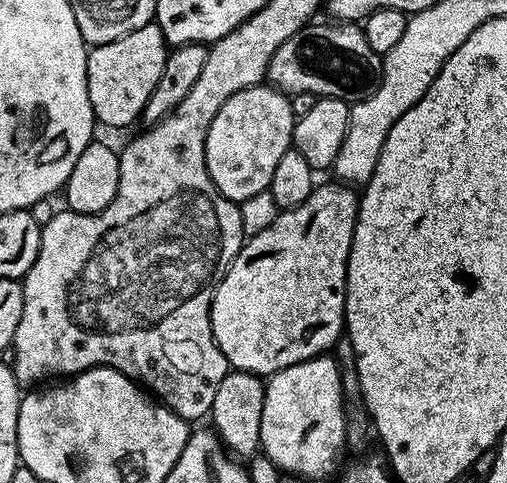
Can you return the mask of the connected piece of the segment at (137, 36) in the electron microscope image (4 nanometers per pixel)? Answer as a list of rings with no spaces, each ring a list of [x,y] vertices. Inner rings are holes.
[[[145,27],[130,31],[125,37],[114,39],[108,45],[95,46],[88,55],[88,94],[90,107],[97,122],[103,125],[128,125],[132,117],[139,118],[148,102],[148,93],[154,91],[156,77],[162,75],[165,56],[170,46],[162,31]]]

